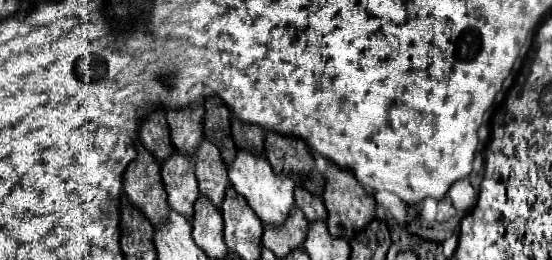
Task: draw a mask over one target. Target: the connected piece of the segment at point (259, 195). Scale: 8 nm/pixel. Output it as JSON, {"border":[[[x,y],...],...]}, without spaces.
{"border":[[[238,148],[236,158],[228,166],[228,178],[230,178],[230,184],[234,186],[234,190],[248,200],[250,208],[258,214],[258,218],[264,224],[280,226],[286,220],[286,214],[290,212],[290,206],[294,204],[294,186],[296,184],[292,178],[286,178],[284,174],[276,174],[264,156],[258,156],[246,148]]]}

